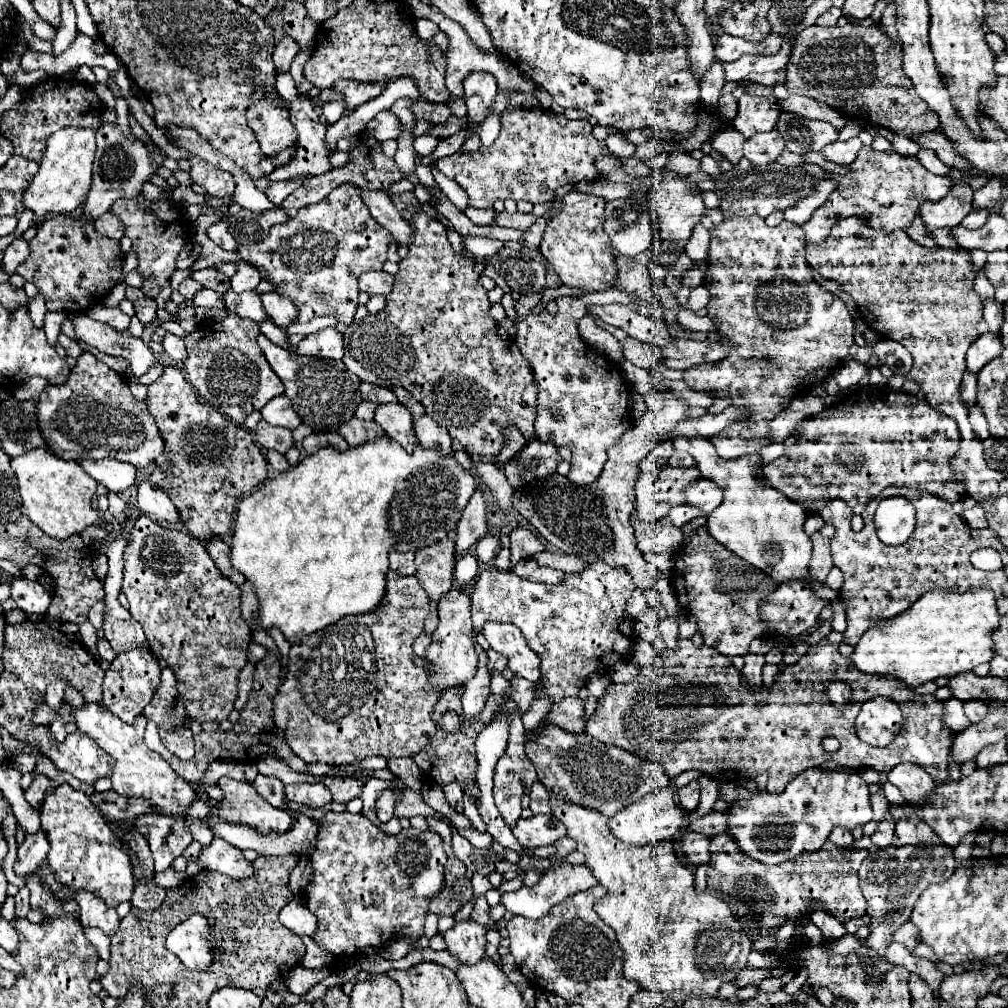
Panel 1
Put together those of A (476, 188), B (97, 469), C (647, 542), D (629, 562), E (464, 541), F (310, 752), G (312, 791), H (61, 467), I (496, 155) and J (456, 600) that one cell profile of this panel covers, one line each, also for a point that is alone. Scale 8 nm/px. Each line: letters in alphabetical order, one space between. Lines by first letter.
A I
B
C
D
E
F
G
H
J

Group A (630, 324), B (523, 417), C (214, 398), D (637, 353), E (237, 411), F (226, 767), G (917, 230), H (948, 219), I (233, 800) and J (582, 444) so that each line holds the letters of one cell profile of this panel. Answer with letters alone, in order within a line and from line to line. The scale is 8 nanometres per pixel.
A
B
C E
D
F
G
H
I
J

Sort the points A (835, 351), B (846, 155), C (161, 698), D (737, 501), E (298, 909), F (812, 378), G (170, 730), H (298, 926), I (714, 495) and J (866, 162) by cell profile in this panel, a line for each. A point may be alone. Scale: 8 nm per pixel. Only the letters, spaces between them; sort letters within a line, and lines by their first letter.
A F
B
C G
D
E H
I
J

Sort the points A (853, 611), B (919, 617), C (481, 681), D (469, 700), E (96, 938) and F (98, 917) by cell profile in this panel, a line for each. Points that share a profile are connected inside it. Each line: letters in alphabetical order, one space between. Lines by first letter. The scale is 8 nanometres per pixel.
A
B
C D
E
F

